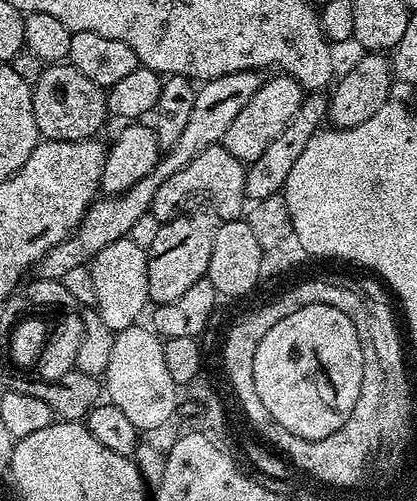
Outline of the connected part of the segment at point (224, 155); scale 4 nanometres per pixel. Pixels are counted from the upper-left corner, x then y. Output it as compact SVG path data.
M217 145L210 149L202 149L202 153L198 153L198 157L194 157L194 161L190 161L190 165L178 169L178 173L174 173L174 177L170 177L162 185L158 185L158 193L154 193L154 201L152 202L152 210L150 213L160 223L169 223L176 215L176 212L181 210L182 202L180 203L180 198L182 198L183 195L196 195L192 197L203 197L210 206L216 210L217 220L239 219L246 211L245 189L245 164L241 163L238 157L234 157L234 153L230 153L223 145Z

